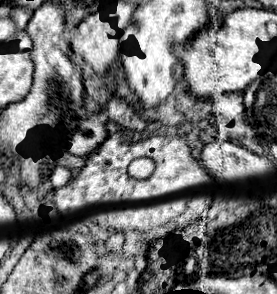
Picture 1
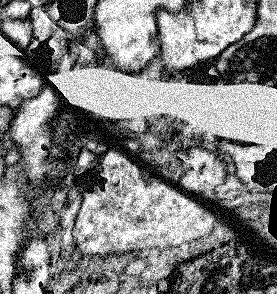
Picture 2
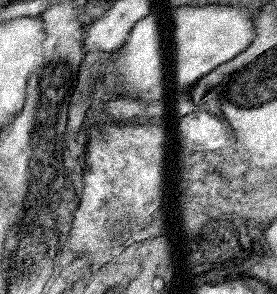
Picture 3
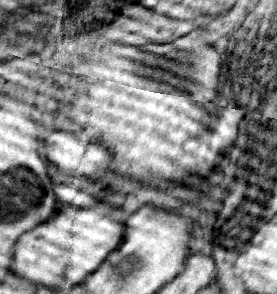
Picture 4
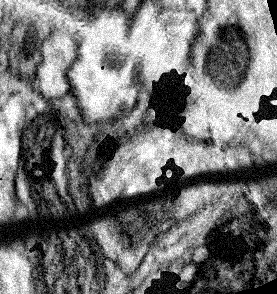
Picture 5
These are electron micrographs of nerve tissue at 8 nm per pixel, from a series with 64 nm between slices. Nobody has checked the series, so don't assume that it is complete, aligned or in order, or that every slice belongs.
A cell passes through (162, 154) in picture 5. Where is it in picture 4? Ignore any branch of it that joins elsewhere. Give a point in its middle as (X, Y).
(168, 112)

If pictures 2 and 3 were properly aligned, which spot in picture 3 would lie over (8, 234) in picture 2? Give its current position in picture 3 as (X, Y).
(3, 230)

